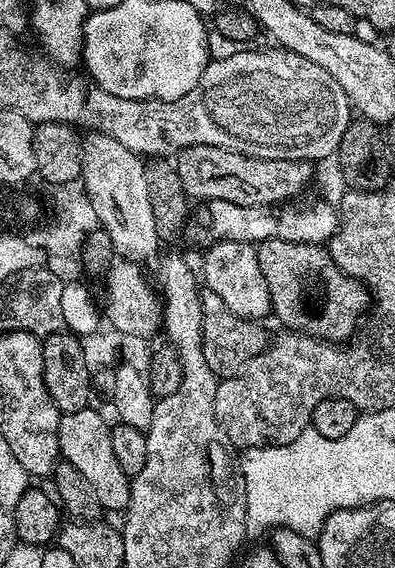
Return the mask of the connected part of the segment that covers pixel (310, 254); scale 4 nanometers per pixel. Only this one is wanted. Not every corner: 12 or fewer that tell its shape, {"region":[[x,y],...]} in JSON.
{"region":[[321,244],[257,245],[283,329],[340,344],[369,289]]}

